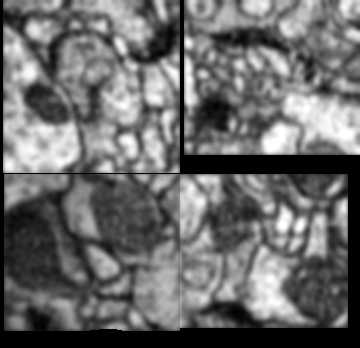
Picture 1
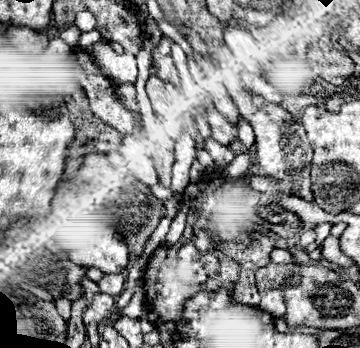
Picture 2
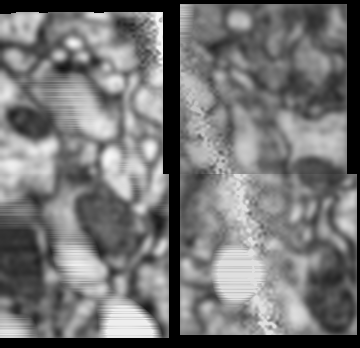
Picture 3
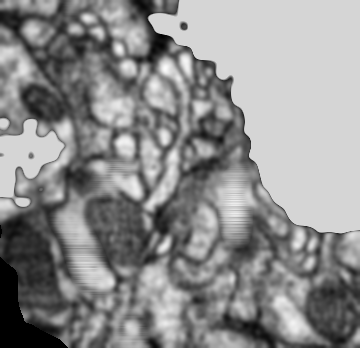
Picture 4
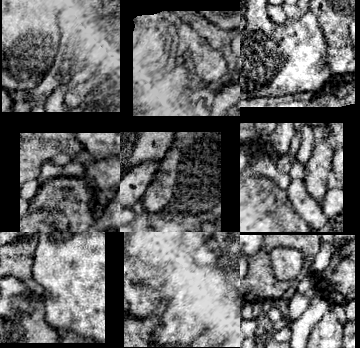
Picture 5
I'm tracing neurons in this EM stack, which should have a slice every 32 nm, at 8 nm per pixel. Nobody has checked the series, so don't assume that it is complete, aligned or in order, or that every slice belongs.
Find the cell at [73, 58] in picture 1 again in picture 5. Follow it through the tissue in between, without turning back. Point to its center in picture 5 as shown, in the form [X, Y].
[71, 195]

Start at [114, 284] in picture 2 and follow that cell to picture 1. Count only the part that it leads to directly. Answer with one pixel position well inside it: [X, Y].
[120, 290]

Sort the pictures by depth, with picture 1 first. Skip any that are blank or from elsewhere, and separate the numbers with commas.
1, 5, 4, 3, 2

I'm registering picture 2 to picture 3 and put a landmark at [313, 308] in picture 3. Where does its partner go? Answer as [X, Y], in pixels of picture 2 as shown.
[312, 302]

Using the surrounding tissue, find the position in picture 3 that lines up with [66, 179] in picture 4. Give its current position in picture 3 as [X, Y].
[58, 174]

